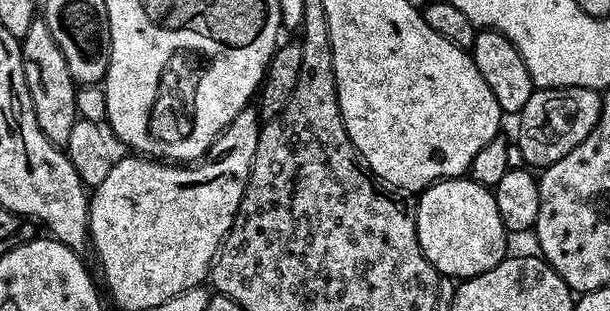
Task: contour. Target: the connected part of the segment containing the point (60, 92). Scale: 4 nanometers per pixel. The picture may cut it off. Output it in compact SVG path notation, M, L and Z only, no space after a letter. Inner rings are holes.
M36 17L33 25L29 25L29 33L23 35L21 46L25 85L33 101L33 113L37 113L37 125L41 125L41 133L56 147L66 148L79 111L75 100L77 84L69 73L69 65L65 65L65 53L53 41L53 33L49 33L49 25L42 17Z

